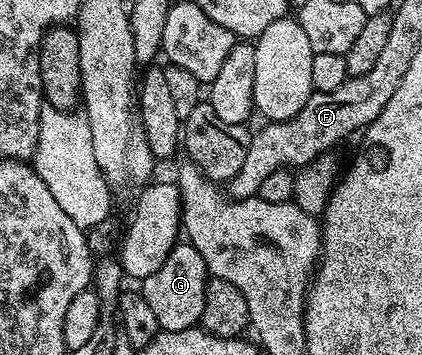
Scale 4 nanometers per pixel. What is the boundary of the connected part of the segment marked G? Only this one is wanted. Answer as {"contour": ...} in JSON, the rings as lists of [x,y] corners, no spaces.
{"contour":[[[179,242],[168,254],[164,266],[156,270],[147,280],[141,281],[142,297],[148,302],[152,314],[156,314],[156,322],[163,332],[188,330],[201,321],[204,314],[204,294],[208,269],[204,258],[189,242]]]}

